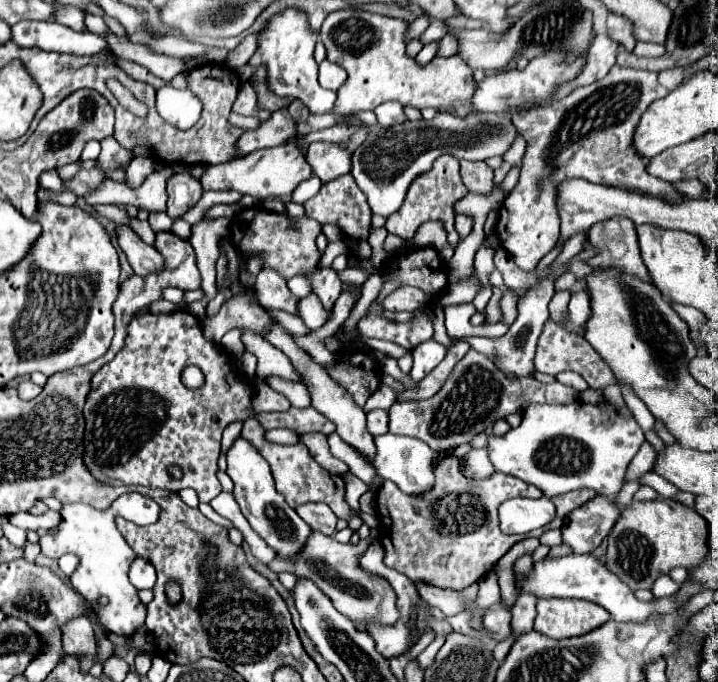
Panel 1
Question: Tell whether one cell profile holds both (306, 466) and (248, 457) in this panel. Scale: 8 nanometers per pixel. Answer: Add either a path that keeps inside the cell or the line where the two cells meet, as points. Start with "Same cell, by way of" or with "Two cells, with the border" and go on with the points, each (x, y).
Two cells, with the border (241, 435), (248, 438), (248, 441), (251, 441), (252, 445), (267, 460), (277, 492), (285, 497), (285, 502), (291, 508), (295, 509)

